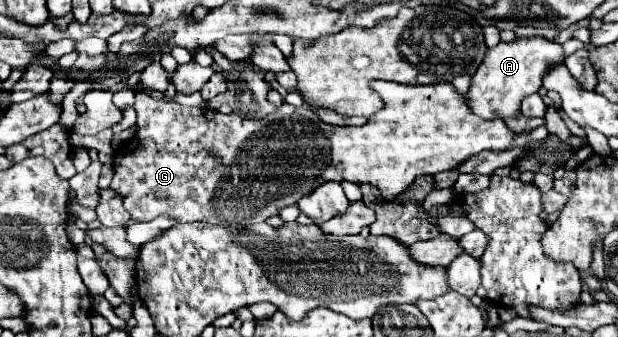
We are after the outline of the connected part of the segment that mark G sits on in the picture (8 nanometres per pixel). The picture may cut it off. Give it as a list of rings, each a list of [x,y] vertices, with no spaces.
[[[373,80],[370,87],[375,89],[381,99],[385,101],[383,111],[375,113],[363,127],[337,127],[337,125],[329,125],[319,121],[319,117],[311,111],[311,109],[295,109],[293,111],[293,121],[291,119],[243,119],[235,113],[231,115],[223,115],[215,109],[209,107],[183,107],[179,103],[165,103],[165,101],[157,101],[153,99],[149,93],[139,93],[135,91],[135,111],[137,111],[137,133],[133,137],[133,143],[123,143],[123,147],[119,147],[115,151],[113,157],[113,169],[115,169],[115,177],[111,181],[111,187],[123,195],[125,199],[125,207],[131,213],[133,219],[139,221],[151,221],[163,213],[175,217],[181,223],[189,223],[189,221],[205,221],[211,225],[227,225],[227,223],[235,223],[235,225],[251,225],[255,221],[265,221],[271,215],[277,215],[277,211],[289,203],[297,203],[303,195],[311,193],[315,187],[319,187],[323,181],[351,181],[351,183],[371,183],[375,187],[381,189],[383,199],[393,201],[399,193],[405,191],[405,187],[409,187],[413,183],[415,177],[419,175],[435,175],[441,171],[449,171],[453,167],[457,167],[459,163],[463,163],[465,159],[481,153],[481,151],[507,151],[513,147],[513,139],[515,133],[507,129],[503,119],[481,119],[479,115],[475,115],[469,107],[469,101],[463,93],[459,93],[453,83],[433,83],[433,85],[401,85],[401,83]]]

